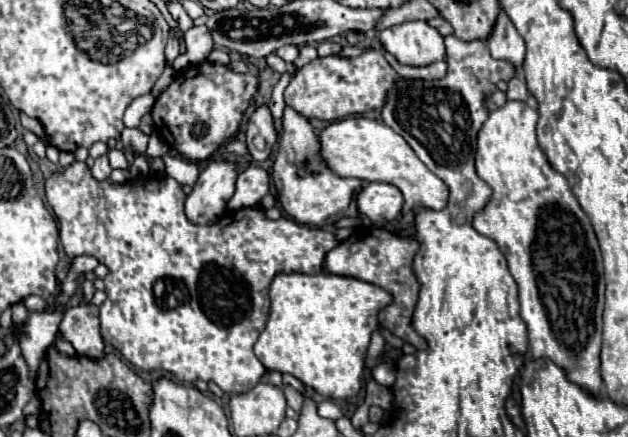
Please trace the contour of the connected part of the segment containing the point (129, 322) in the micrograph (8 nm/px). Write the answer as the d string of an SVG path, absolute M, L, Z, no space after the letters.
M74 161L72 165L68 165L64 171L56 171L52 173L46 183L44 183L44 191L46 191L46 199L48 205L52 207L52 211L58 217L58 229L60 229L60 241L64 247L64 253L74 259L80 255L90 255L96 257L100 263L104 263L108 267L108 275L104 277L104 293L106 293L106 301L100 305L100 333L102 339L106 343L110 343L116 351L122 353L124 359L128 359L136 369L140 371L162 371L162 373L170 373L176 381L182 383L194 383L196 379L202 381L214 381L224 393L244 393L250 391L266 373L266 367L258 361L258 357L254 355L252 347L260 335L260 331L266 325L268 319L268 311L270 311L270 299L268 299L268 287L270 281L274 279L274 275L278 275L280 271L284 273L292 273L292 271L300 271L300 273L320 273L326 253L338 245L338 239L332 231L324 231L324 229L312 229L306 225L296 223L294 219L286 219L280 217L276 221L266 219L262 209L256 207L244 207L238 211L226 211L224 217L216 223L210 225L196 225L192 223L186 215L184 215L184 201L186 195L182 191L182 185L178 181L174 181L172 177L164 175L164 173L154 173L148 175L144 179L128 179L124 183L114 183L110 179L104 181L96 181L88 169L86 163L82 161Z

